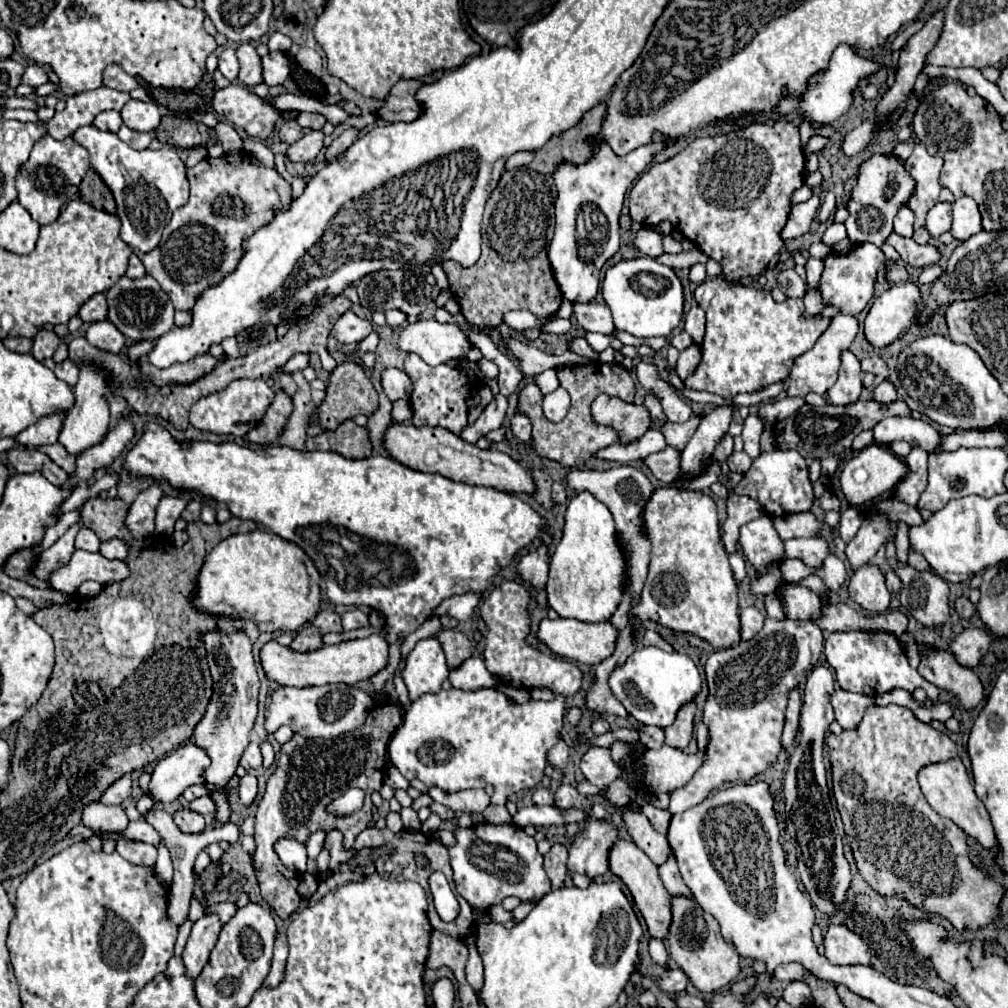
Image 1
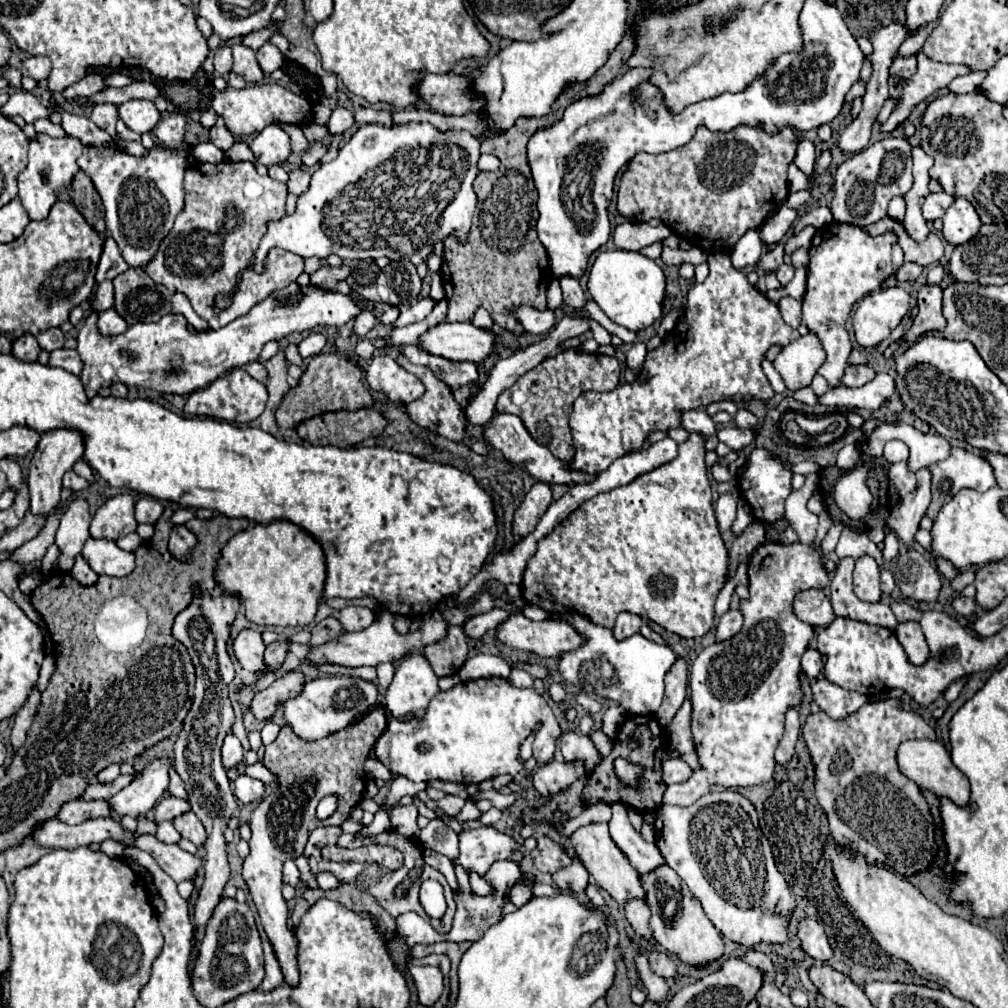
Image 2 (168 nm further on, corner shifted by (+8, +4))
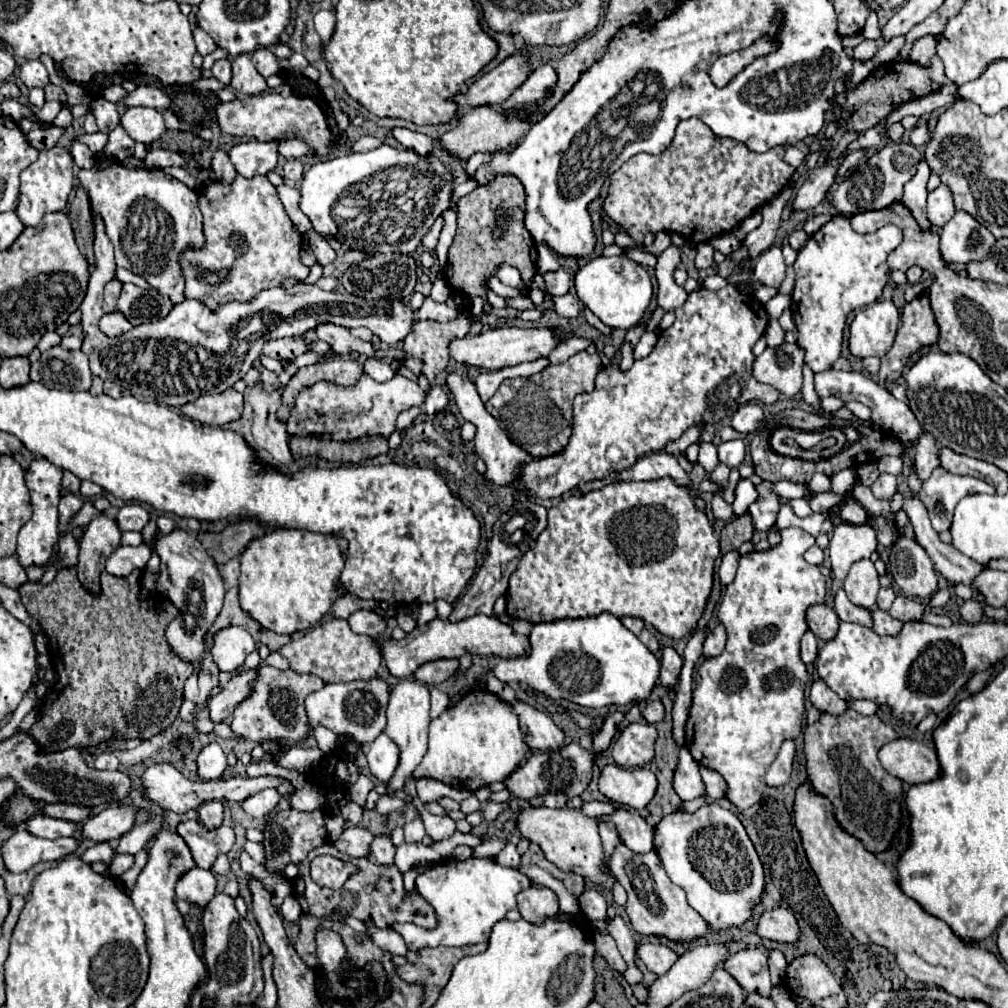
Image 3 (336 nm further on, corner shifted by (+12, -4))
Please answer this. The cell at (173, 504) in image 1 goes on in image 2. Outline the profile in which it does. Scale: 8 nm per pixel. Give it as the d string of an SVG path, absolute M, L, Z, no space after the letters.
M142 496L136 500L136 520L138 524L154 524L164 512L164 506L160 500L152 496Z

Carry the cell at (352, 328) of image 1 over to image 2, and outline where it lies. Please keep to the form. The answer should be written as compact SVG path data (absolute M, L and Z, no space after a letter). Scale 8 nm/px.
M362 312L360 316L356 316L354 318L354 326L352 326L352 332L356 334L356 336L366 336L374 326L378 324L378 320L376 320L376 316L372 316L370 312Z

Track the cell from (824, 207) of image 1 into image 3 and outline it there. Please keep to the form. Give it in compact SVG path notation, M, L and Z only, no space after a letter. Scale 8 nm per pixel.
M788 146L788 148L786 148L784 160L786 160L790 166L794 166L794 168L802 166L802 164L804 164L804 158L806 158L806 154L804 154L800 148L796 148L796 146Z

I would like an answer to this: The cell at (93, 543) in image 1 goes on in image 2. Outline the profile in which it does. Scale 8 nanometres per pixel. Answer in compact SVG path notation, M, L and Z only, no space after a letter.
M76 498L70 502L66 508L60 528L56 532L56 546L60 550L58 556L58 568L62 572L70 572L76 556L80 554L84 542L90 538L90 512L88 512L88 502L82 498Z

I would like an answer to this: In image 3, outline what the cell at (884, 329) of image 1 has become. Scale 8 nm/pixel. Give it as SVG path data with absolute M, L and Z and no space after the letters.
M880 300L866 306L850 324L850 354L856 358L882 358L894 344L900 324L900 312L890 300Z

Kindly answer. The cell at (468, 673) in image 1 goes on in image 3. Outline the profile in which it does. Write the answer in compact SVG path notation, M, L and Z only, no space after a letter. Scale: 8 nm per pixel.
M602 612L592 618L566 618L556 622L540 622L532 626L530 632L530 652L522 658L506 658L494 668L494 676L502 682L518 680L532 690L548 696L550 700L570 700L580 706L588 708L602 708L602 706L624 706L628 702L642 702L650 696L656 678L660 674L658 658L634 636L624 628L620 618L612 616L610 612Z

